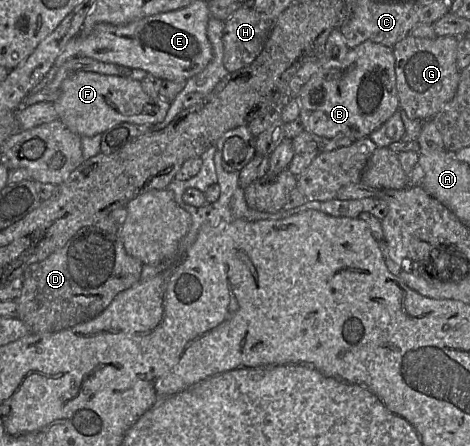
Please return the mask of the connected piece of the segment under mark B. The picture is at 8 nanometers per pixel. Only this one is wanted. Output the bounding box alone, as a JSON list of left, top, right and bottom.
[296,41,399,140]

